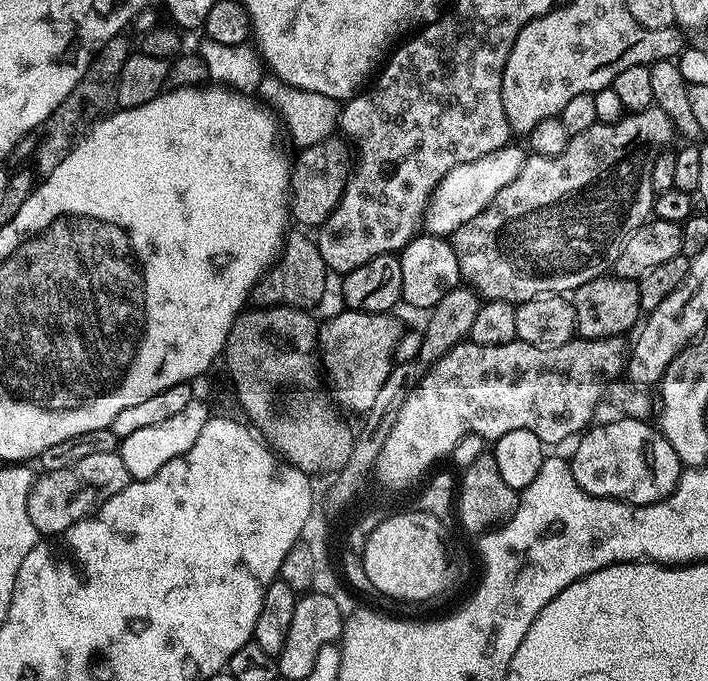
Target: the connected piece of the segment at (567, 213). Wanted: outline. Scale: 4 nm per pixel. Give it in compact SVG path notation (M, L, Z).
M653 106L641 112L627 113L621 120L613 124L598 122L594 126L590 126L590 130L582 130L582 134L569 139L566 150L562 150L562 154L557 156L529 155L525 159L518 178L514 178L514 182L510 182L510 186L504 186L494 198L494 202L482 214L478 214L478 218L472 218L470 222L458 226L458 230L452 233L450 237L452 249L458 258L463 283L476 289L484 300L501 300L518 305L535 296L544 296L548 292L571 294L578 286L605 275L615 265L618 254L624 249L626 238L630 238L630 234L634 234L634 230L638 230L643 224L648 223L653 215L652 171L654 162L665 151L664 144L670 143L674 138L677 139L677 136L678 131L670 118L660 108Z

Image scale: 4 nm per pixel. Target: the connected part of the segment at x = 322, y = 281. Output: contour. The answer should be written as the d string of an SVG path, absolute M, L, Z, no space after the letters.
M289 231L284 237L283 245L272 265L258 283L252 288L250 297L253 305L261 308L303 308L312 310L312 307L324 296L328 288L330 269L320 253L320 247L311 235L303 231Z

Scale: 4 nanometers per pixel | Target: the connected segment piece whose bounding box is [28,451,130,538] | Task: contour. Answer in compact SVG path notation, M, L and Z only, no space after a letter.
M119 451L106 454L90 454L66 470L44 472L32 486L28 495L30 522L34 522L37 533L52 538L62 534L70 526L82 522L87 516L95 516L99 508L114 494L118 494L130 482L126 465L122 463Z

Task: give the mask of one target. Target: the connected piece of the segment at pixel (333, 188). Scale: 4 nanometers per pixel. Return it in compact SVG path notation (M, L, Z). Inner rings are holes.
M329 138L318 142L317 145L301 148L296 152L296 160L294 156L291 161L288 210L291 219L295 223L297 220L298 223L305 224L305 226L300 225L305 229L316 230L326 222L326 218L338 206L344 189L344 181L350 175L349 149L339 139L337 140L336 138Z

